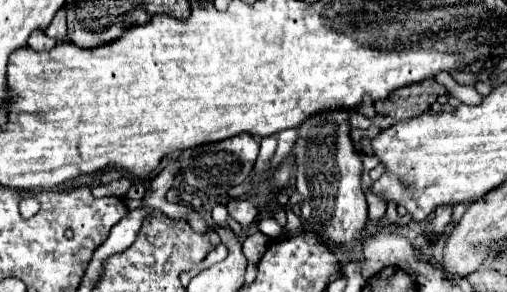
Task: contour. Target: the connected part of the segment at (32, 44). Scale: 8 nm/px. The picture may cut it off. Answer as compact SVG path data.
M36 31L30 39L28 39L28 47L34 51L50 51L56 45L54 39L46 37L42 31Z

